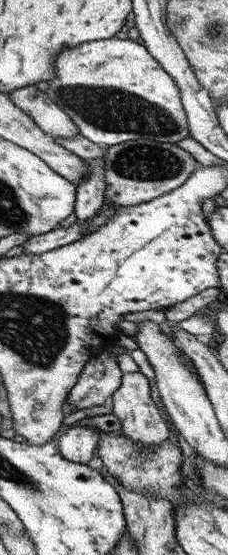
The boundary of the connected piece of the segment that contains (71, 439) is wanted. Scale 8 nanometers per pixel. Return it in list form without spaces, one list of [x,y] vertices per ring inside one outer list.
[[[74,427],[66,435],[60,437],[57,442],[58,453],[66,461],[74,463],[88,463],[98,450],[100,440],[98,429],[89,427]]]

